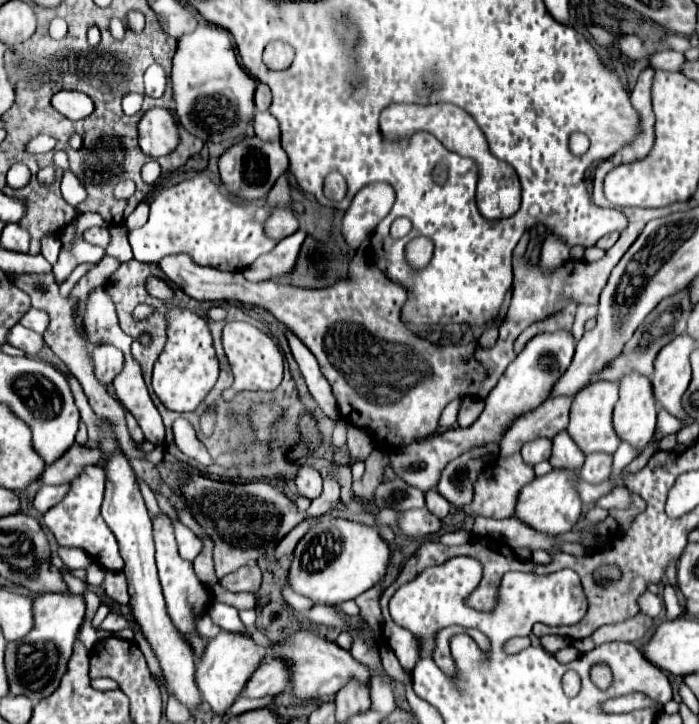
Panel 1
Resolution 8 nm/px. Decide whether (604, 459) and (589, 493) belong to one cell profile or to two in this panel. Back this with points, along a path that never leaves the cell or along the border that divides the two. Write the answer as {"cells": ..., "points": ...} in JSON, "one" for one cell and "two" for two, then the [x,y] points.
{"cells":"two","points":[[578,478],[585,480],[590,484],[599,484],[609,479]]}

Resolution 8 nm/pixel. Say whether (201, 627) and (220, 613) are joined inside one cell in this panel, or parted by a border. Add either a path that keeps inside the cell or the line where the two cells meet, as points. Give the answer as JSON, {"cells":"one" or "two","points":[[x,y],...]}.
{"cells":"two","points":[[208,613],[210,615],[210,618],[219,626],[219,629],[221,629]]}

